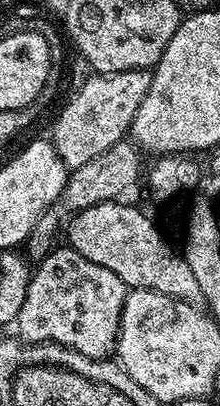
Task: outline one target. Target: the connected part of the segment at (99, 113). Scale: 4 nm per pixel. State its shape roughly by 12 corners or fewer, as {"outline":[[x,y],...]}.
{"outline":[[151,70],[92,73],[49,141],[68,171],[128,137]]}

